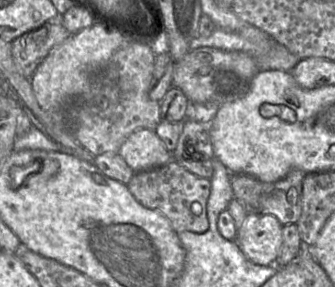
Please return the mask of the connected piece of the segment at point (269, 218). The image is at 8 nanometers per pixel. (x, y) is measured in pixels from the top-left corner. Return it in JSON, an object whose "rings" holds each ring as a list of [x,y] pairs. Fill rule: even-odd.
{"rings":[[[247,213],[235,238],[241,251],[254,264],[275,264],[282,246],[282,227],[273,215]]]}

